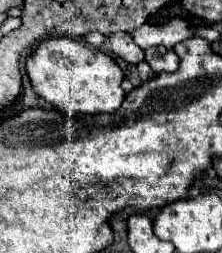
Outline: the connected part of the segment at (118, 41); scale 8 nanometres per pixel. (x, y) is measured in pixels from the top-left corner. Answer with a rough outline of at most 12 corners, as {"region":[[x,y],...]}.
{"region":[[114,32],[110,48],[130,64],[144,60],[144,50],[128,32]]}

